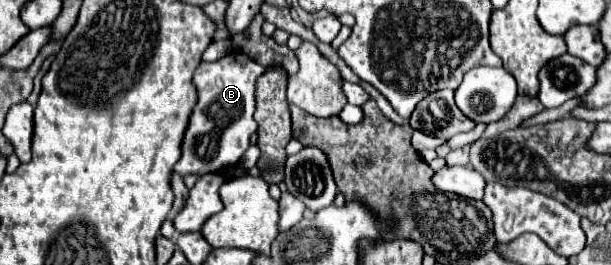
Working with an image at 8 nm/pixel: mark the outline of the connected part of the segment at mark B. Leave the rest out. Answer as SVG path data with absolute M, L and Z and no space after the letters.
M229 53L225 57L221 57L219 61L213 63L201 63L195 71L195 87L199 91L199 101L191 113L191 121L189 127L185 131L183 137L183 155L175 165L175 173L179 173L181 177L185 175L205 175L205 173L223 173L231 167L235 167L243 153L249 147L249 137L257 131L257 121L253 119L253 111L255 111L255 81L257 75L261 75L265 71L265 67L261 67L259 63L255 63L253 59L249 59L243 53Z

